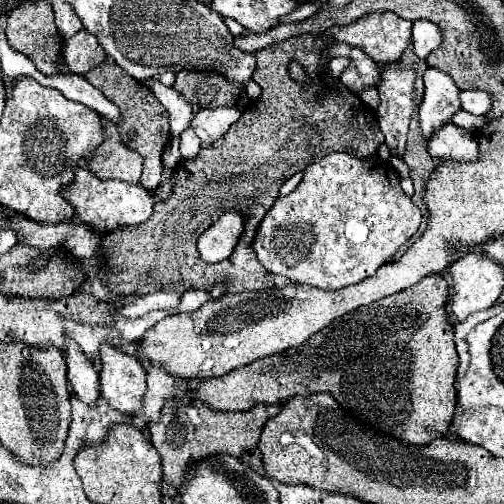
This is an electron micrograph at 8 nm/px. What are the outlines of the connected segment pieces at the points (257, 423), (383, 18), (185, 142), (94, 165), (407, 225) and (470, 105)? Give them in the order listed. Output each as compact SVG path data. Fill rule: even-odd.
M173 397L161 409L161 419L157 423L149 423L149 437L161 455L165 481L177 487L183 481L183 471L185 467L189 467L189 463L195 463L197 459L219 451L241 457L241 453L255 447L265 421L267 413L263 403L257 403L249 411L213 411L205 407L205 403L193 403L193 399Z
M369 13L369 15L361 17L361 19L357 19L351 25L345 25L345 27L335 25L331 29L331 35L337 41L345 41L345 43L349 43L353 47L361 47L379 65L387 65L387 63L397 61L401 57L403 49L407 47L409 39L411 39L411 21L401 19L395 13Z
M187 127L179 137L181 137L181 157L193 159L193 155L197 155L197 151L201 149L201 139L195 137L193 127Z
M103 119L103 125L105 141L97 147L97 151L93 151L89 159L91 171L99 179L119 179L137 185L143 169L141 155L135 155L135 151L121 141L119 131L111 121Z
M341 151L329 153L321 161L311 163L295 191L287 197L279 197L261 221L261 227L253 237L253 251L259 263L269 273L321 289L341 289L375 275L381 265L393 259L397 249L419 229L421 223L419 207L405 195L399 181L401 179L391 163L383 161L379 155L361 159Z
M461 91L461 107L473 115L485 115L491 107L489 93L485 91Z

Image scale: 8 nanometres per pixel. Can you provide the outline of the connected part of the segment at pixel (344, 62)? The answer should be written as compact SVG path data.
M337 57L337 59L331 59L331 61L329 61L327 71L329 71L329 75L331 75L333 79L339 79L347 65L349 65L349 59L347 59L347 57Z

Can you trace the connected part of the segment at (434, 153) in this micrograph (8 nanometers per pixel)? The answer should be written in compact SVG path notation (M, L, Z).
M453 123L433 131L427 141L429 155L433 159L453 159L453 161L473 161L477 159L477 141L471 131L465 131Z

